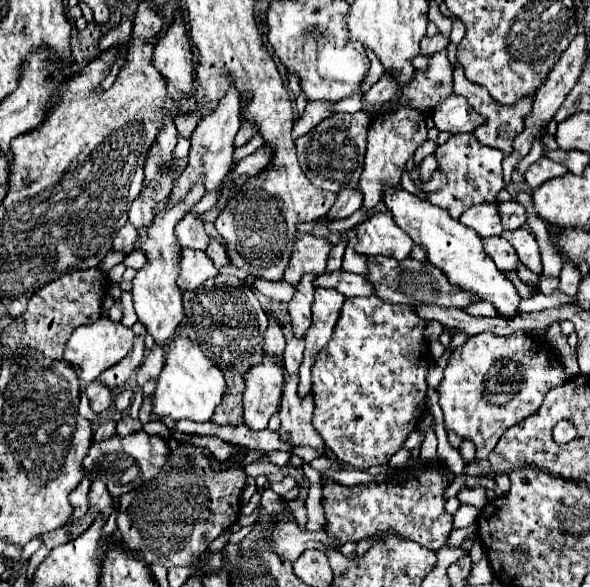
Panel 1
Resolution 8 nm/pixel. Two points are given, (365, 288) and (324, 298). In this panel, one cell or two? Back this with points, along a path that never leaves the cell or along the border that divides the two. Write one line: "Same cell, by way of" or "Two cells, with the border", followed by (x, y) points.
Two cells, with the border (316, 290), (320, 288), (331, 288), (337, 290), (339, 293), (342, 293), (346, 298)

